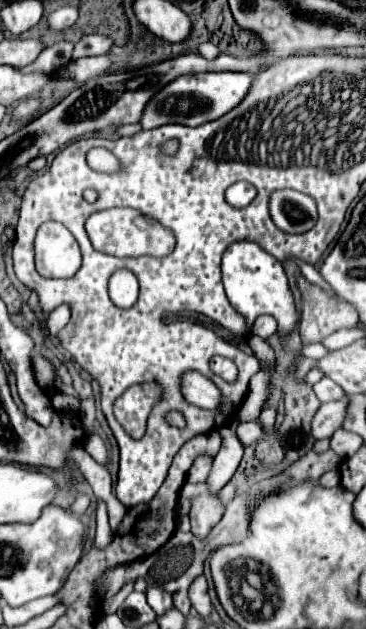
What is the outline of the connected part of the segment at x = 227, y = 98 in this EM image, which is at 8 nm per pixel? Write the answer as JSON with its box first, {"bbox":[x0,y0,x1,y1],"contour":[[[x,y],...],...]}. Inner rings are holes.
{"bbox":[141,72,253,130],"contour":[[[203,72],[203,74],[191,74],[181,76],[171,82],[171,86],[165,86],[143,112],[141,126],[143,130],[159,128],[163,124],[183,124],[183,126],[199,126],[211,120],[221,118],[231,108],[239,106],[243,98],[247,96],[247,90],[251,88],[253,76],[245,72]]]}

